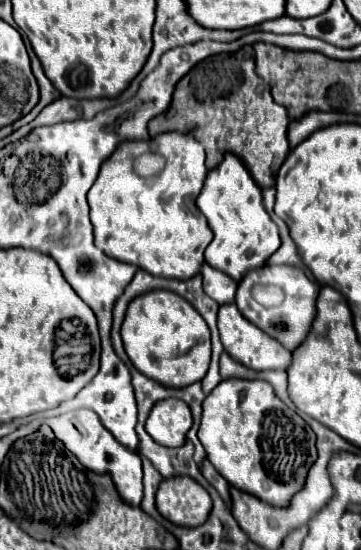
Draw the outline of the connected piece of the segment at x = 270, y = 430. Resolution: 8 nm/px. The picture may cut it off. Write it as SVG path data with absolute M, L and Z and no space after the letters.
M223 379L203 401L199 441L207 451L207 459L227 479L227 483L245 493L253 493L255 497L261 497L263 501L269 501L277 507L287 507L293 493L303 487L309 465L313 465L317 459L315 433L311 427L275 395L273 387L267 381L261 379Z

